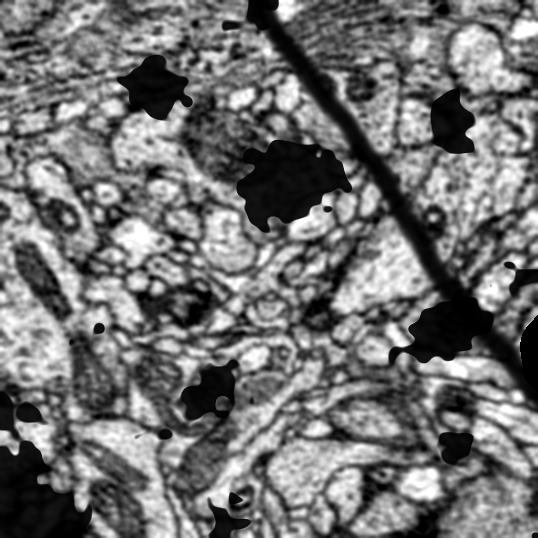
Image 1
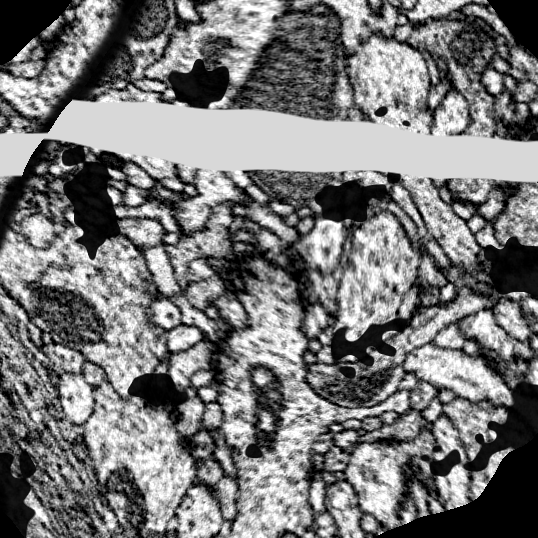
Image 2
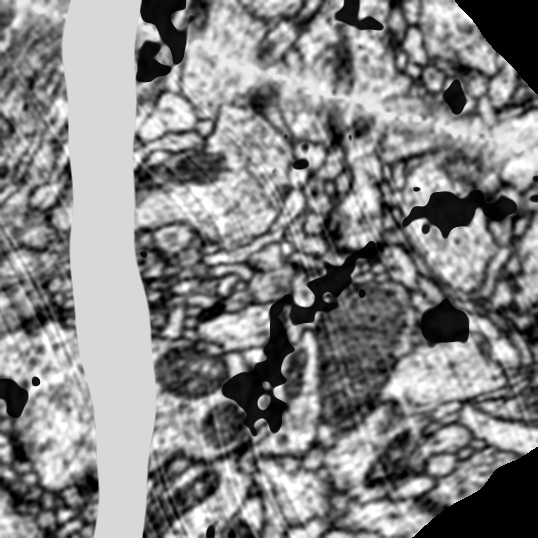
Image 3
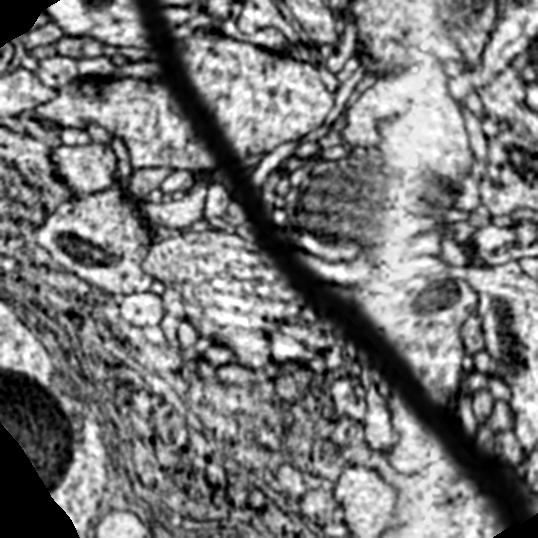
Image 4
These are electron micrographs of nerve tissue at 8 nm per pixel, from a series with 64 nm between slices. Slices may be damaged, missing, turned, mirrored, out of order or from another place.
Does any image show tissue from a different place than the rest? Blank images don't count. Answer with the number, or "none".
none

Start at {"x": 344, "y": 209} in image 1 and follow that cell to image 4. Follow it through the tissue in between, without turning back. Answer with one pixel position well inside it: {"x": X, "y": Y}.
{"x": 216, "y": 205}

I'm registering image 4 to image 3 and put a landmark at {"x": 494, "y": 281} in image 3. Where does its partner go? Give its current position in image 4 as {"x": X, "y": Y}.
{"x": 327, "y": 82}

